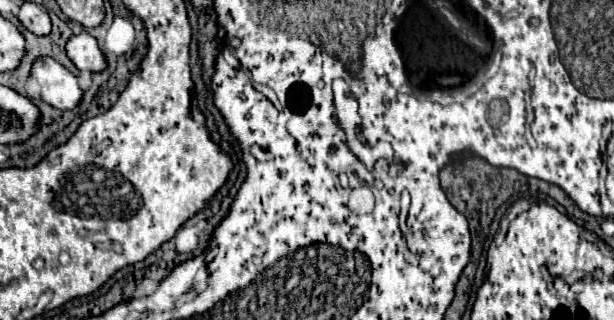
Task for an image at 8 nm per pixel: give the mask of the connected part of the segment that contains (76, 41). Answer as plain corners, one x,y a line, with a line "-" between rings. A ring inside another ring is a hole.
87,32
73,34
65,44
65,52
79,70
101,72
105,68
105,58
97,46
97,40

